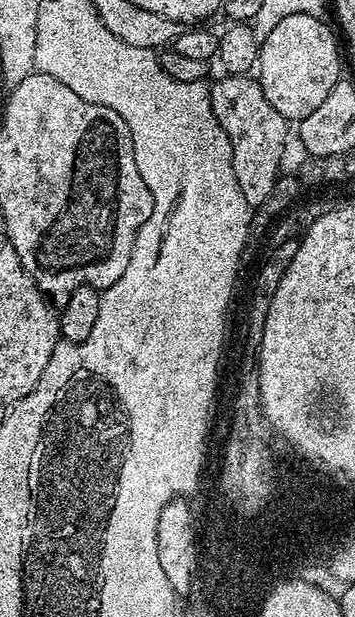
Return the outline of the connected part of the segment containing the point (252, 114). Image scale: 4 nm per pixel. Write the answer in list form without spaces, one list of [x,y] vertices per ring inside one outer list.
[[[253,76],[220,77],[215,85],[209,86],[212,111],[232,143],[232,171],[236,171],[236,183],[240,183],[240,191],[244,191],[244,199],[248,199],[252,207],[262,207],[272,194],[286,120],[264,99],[264,91]]]

